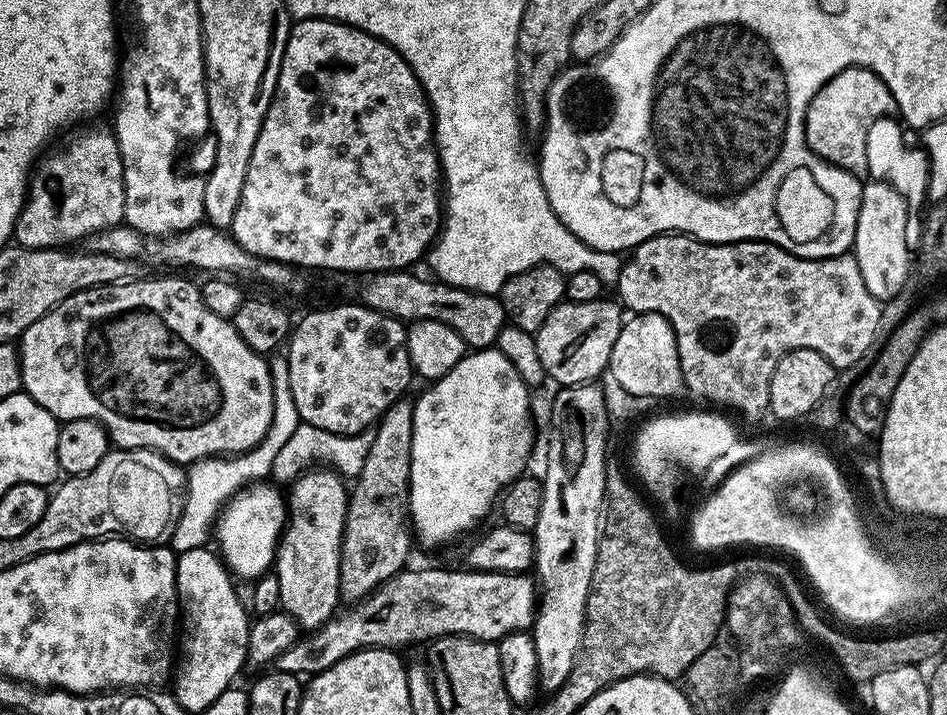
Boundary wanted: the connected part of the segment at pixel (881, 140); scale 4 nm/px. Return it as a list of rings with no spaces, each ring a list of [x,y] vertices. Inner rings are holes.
[[[892,116],[880,118],[870,126],[868,136],[866,138],[866,160],[868,176],[876,182],[883,182],[891,185],[892,188],[898,190],[901,197],[907,203],[908,216],[905,227],[906,246],[910,252],[917,251],[921,244],[921,228],[922,216],[920,213],[923,211],[927,203],[928,195],[928,182],[929,182],[929,160],[927,153],[921,147],[910,148],[903,136],[903,125]]]

